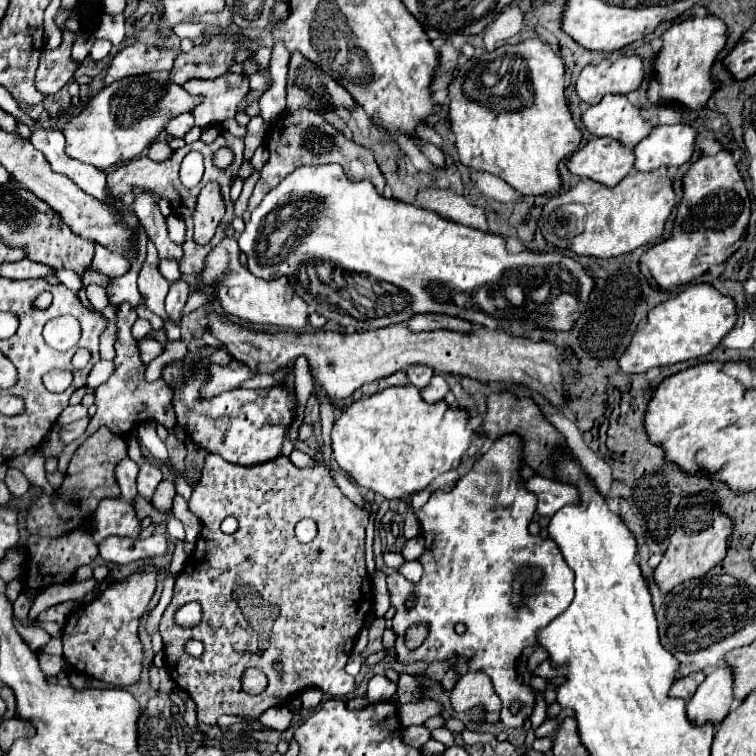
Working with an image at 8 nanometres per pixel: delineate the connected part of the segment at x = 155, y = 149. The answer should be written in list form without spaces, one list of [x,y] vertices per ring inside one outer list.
[[[163,141],[153,143],[151,149],[149,149],[149,157],[153,161],[167,161],[167,159],[171,159],[171,155],[173,155],[173,149],[167,143],[163,143]]]

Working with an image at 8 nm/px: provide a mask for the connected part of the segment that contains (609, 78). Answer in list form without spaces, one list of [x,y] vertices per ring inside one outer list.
[[[637,55],[609,57],[597,67],[587,65],[575,83],[577,97],[589,105],[597,105],[607,93],[625,95],[637,91],[643,81],[643,59]]]

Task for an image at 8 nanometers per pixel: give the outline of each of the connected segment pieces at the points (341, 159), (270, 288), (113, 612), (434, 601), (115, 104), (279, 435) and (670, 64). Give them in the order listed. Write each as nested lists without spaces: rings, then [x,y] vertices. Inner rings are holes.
[[[299,107],[295,111],[283,111],[281,117],[271,125],[269,133],[267,133],[267,149],[269,149],[269,161],[265,163],[261,177],[253,189],[253,195],[249,199],[249,211],[253,211],[263,195],[267,195],[267,191],[275,185],[279,185],[279,181],[283,177],[287,177],[295,167],[299,165],[325,165],[325,163],[339,163],[347,175],[351,175],[351,179],[369,179],[375,189],[379,193],[383,193],[385,187],[385,177],[381,173],[381,169],[375,163],[373,151],[355,143],[353,139],[347,139],[339,129],[335,129],[331,123],[327,123],[321,115],[309,111],[307,107]]]
[[[225,237],[221,243],[217,243],[205,257],[203,269],[201,269],[201,283],[213,285],[215,295],[223,307],[223,311],[231,317],[237,317],[243,323],[253,325],[277,325],[283,329],[303,329],[307,325],[307,303],[293,293],[291,285],[285,277],[281,279],[259,279],[255,277],[241,261],[239,261],[241,249],[233,237]]]
[[[143,565],[137,573],[129,575],[125,581],[109,585],[89,605],[77,607],[71,621],[63,629],[65,661],[73,665],[79,673],[101,679],[115,687],[127,687],[137,683],[141,675],[141,659],[143,659],[143,647],[139,641],[137,627],[141,615],[147,611],[147,605],[155,593],[155,585],[157,585],[157,567]],[[107,621],[111,621],[117,629],[113,639],[107,639],[103,635],[103,627]]]
[[[507,435],[507,439],[499,439],[499,443],[493,443],[491,449],[473,465],[473,469],[463,475],[457,485],[451,491],[433,491],[429,501],[415,513],[423,537],[425,537],[425,551],[417,559],[423,565],[423,579],[417,585],[409,585],[407,580],[400,574],[387,575],[387,589],[391,595],[391,605],[397,609],[393,617],[393,631],[395,631],[395,659],[399,663],[413,663],[413,661],[451,661],[455,671],[459,675],[471,673],[471,671],[481,671],[485,673],[491,683],[495,693],[499,695],[503,709],[501,709],[501,723],[505,727],[521,727],[533,713],[535,707],[535,695],[537,691],[531,689],[529,685],[521,685],[517,681],[517,659],[521,651],[527,645],[535,645],[535,631],[539,627],[547,627],[557,615],[561,615],[573,599],[573,571],[565,563],[559,547],[551,539],[541,539],[535,537],[527,531],[527,525],[535,513],[537,499],[523,487],[523,479],[519,475],[519,451],[515,451],[519,443]],[[521,565],[537,565],[543,571],[543,583],[527,583],[523,588],[525,601],[523,601],[523,611],[511,611],[511,579],[515,579],[515,571],[519,571]],[[409,591],[415,595],[417,603],[413,609],[405,609],[405,601],[409,599]],[[419,621],[429,621],[431,631],[429,637],[423,641],[423,645],[415,651],[409,651],[405,647],[405,629],[411,623]],[[465,623],[467,631],[465,635],[455,633],[455,625]],[[519,699],[523,703],[523,709],[519,715],[511,715],[509,703]]]
[[[167,71],[121,79],[119,83],[97,91],[87,107],[75,113],[61,127],[61,133],[67,141],[65,153],[71,159],[95,165],[101,171],[117,167],[119,163],[127,163],[141,155],[141,151],[155,141],[155,137],[167,125],[167,119],[191,111],[199,99],[203,97],[193,97],[181,85],[167,81]]]
[[[183,359],[169,365],[163,371],[163,379],[167,379],[175,389],[173,407],[177,423],[183,425],[209,453],[221,455],[225,461],[239,465],[255,465],[279,455],[287,428],[293,422],[291,405],[295,405],[295,399],[289,387],[273,385],[271,389],[259,391],[233,389],[215,399],[199,399],[199,387],[207,381],[207,367],[193,373],[193,369],[187,369]]]
[[[719,17],[687,19],[671,25],[663,35],[663,47],[655,57],[655,77],[649,79],[647,101],[651,105],[681,105],[685,109],[701,109],[715,91],[711,83],[711,67],[719,51],[727,43],[727,27]]]

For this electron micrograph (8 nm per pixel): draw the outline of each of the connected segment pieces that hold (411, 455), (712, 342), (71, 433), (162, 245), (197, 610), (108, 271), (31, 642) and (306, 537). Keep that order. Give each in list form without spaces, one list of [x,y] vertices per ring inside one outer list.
[[[391,387],[377,391],[375,395],[363,397],[343,409],[343,413],[333,423],[331,449],[339,467],[347,471],[357,485],[367,487],[383,495],[385,499],[401,499],[403,495],[413,495],[421,491],[437,475],[449,471],[455,461],[461,461],[473,437],[473,431],[467,429],[467,419],[467,411],[461,411],[457,407],[449,409],[445,401],[433,405],[425,403],[417,387]]]
[[[689,285],[665,303],[659,303],[647,313],[647,321],[639,327],[619,359],[619,369],[627,375],[645,373],[651,367],[675,365],[681,361],[709,355],[737,321],[733,299],[721,295],[713,285]]]
[[[83,417],[83,419],[75,421],[75,423],[69,423],[69,425],[61,427],[61,439],[63,439],[63,443],[71,443],[73,439],[81,437],[83,431],[87,429],[87,425],[89,425],[89,417]]]
[[[139,193],[131,207],[133,207],[135,215],[139,217],[139,221],[141,221],[143,229],[145,229],[147,237],[155,243],[159,257],[161,259],[173,257],[173,259],[179,261],[181,255],[183,255],[183,249],[179,245],[175,245],[173,241],[169,241],[165,217],[159,211],[157,197],[153,193]]]
[[[187,603],[187,605],[183,605],[183,607],[177,611],[175,621],[177,621],[179,625],[183,625],[183,627],[193,627],[193,625],[197,625],[197,623],[201,621],[201,607],[199,607],[199,603]]]
[[[95,245],[95,257],[93,257],[91,269],[99,271],[107,277],[121,277],[127,273],[127,263],[123,263],[123,259],[119,259],[119,255],[111,253],[103,245]]]
[[[15,619],[15,627],[17,627],[17,633],[27,641],[27,645],[33,649],[33,651],[37,651],[37,653],[41,653],[41,649],[47,645],[47,641],[51,639],[51,635],[43,629],[43,627],[39,627],[39,625],[21,625],[17,619]]]
[[[303,519],[295,527],[295,535],[299,542],[308,543],[317,534],[317,525],[312,519]]]

